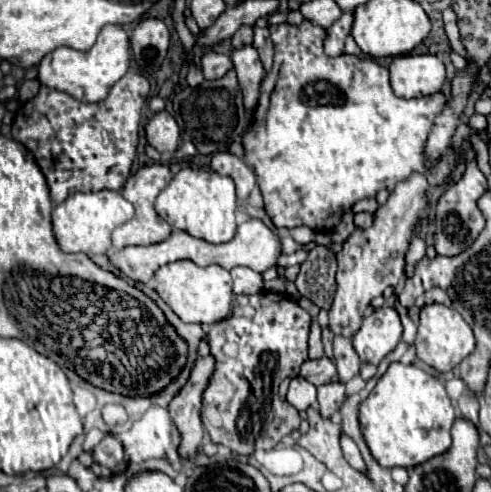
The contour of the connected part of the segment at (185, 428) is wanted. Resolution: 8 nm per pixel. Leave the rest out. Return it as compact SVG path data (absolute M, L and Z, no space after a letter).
M207 355L197 359L187 385L179 391L179 395L175 395L175 399L169 405L169 415L173 417L177 429L181 431L179 453L183 457L193 457L199 451L199 445L203 439L201 399L213 369L215 369L215 357Z

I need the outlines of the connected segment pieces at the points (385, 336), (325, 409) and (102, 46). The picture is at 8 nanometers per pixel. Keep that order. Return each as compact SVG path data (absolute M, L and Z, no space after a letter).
M379 307L363 319L361 329L353 335L353 347L363 363L379 365L381 359L395 349L403 333L399 315L393 307Z
M337 379L329 381L327 385L317 387L317 401L319 401L319 411L325 419L329 419L345 401L345 385Z
M105 25L89 51L77 51L71 47L59 47L43 57L39 63L39 81L51 89L71 93L71 97L87 103L95 103L107 97L109 89L127 73L131 63L129 35L123 25Z

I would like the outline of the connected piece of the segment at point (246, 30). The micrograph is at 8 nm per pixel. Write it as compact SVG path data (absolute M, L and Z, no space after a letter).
M241 25L231 41L233 41L233 47L243 47L245 43L253 43L253 27Z

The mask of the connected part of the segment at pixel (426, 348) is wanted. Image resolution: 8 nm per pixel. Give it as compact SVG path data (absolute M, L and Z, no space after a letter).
M431 303L421 309L415 349L417 349L417 357L423 359L427 365L437 369L439 373L447 373L453 367L457 367L475 349L475 337L467 321L455 309L439 303Z

